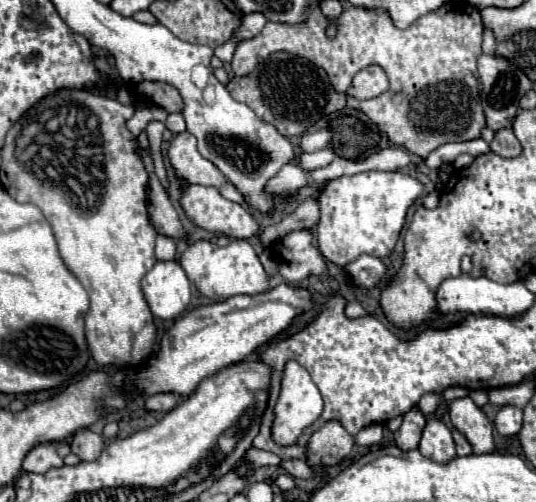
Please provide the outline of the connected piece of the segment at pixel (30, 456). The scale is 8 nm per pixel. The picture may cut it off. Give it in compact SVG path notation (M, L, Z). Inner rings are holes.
M37 443L25 457L23 469L31 473L45 473L51 467L63 466L63 459L57 455L53 443Z

